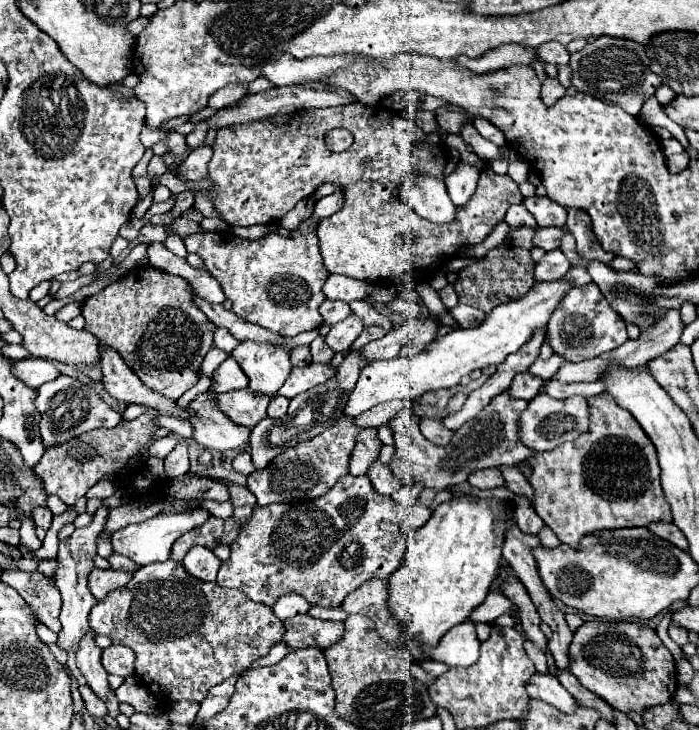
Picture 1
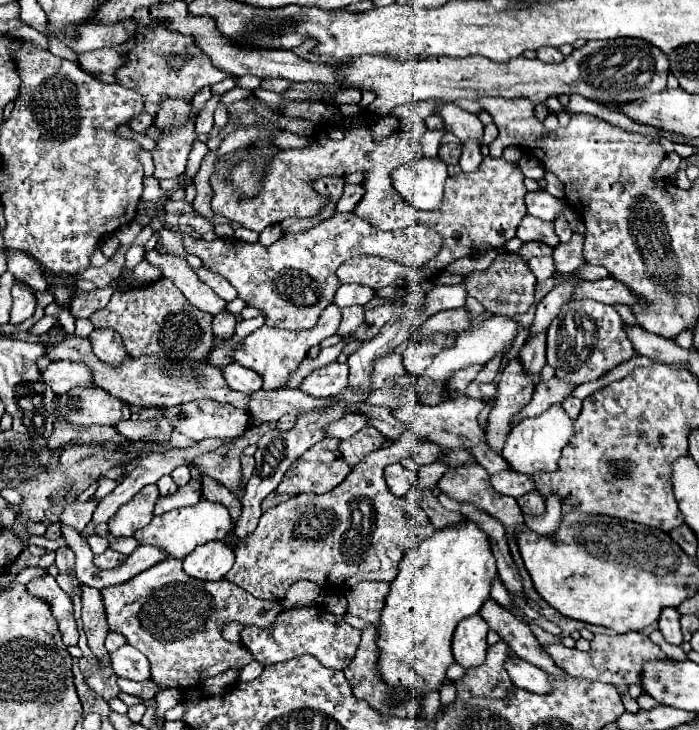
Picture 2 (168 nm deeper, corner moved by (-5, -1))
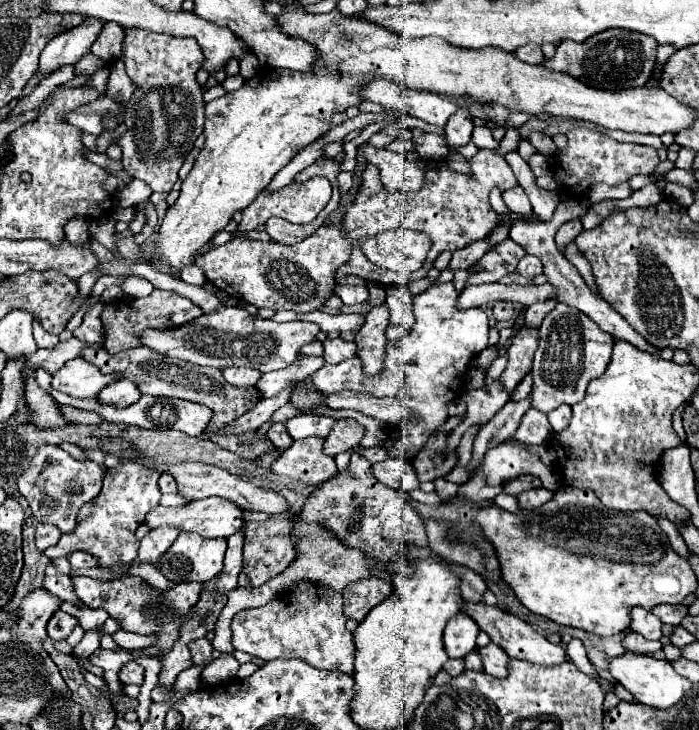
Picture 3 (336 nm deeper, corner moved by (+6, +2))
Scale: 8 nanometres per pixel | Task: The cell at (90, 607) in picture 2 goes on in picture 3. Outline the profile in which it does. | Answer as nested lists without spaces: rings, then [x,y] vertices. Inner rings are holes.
[[[49,565],[49,567],[45,569],[45,583],[43,583],[43,587],[49,589],[49,593],[53,593],[55,597],[59,597],[59,599],[63,599],[63,601],[69,601],[69,603],[77,605],[79,609],[85,607],[85,605],[79,601],[79,597],[75,595],[75,591],[73,591],[71,577],[69,577],[69,575],[57,573],[53,565]]]

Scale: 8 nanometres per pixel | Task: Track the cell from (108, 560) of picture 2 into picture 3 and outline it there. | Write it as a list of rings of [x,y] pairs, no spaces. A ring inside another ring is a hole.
[[[73,551],[67,559],[69,559],[71,567],[99,567],[97,559],[85,551]]]

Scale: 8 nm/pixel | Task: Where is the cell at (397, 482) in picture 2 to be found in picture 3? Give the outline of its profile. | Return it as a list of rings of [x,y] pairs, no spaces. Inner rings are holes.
[[[387,459],[387,461],[381,461],[381,463],[375,463],[373,465],[373,473],[375,473],[375,479],[387,487],[393,487],[393,489],[401,489],[401,491],[413,491],[419,487],[419,481],[417,481],[417,475],[415,475],[415,469],[411,465],[411,461],[407,459]]]

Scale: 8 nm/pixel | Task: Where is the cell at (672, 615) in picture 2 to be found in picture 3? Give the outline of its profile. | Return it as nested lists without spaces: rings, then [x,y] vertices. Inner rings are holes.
[[[635,607],[631,617],[633,617],[631,631],[641,633],[645,639],[661,639],[663,637],[663,633],[661,633],[661,627],[663,627],[661,619],[657,615],[653,615],[649,609]]]

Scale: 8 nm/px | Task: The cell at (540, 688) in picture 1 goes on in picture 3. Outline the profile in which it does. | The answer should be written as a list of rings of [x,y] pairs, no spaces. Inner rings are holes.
[[[489,643],[487,647],[479,649],[483,665],[485,665],[485,673],[493,675],[493,677],[507,677],[507,665],[509,665],[509,655],[495,643]]]

